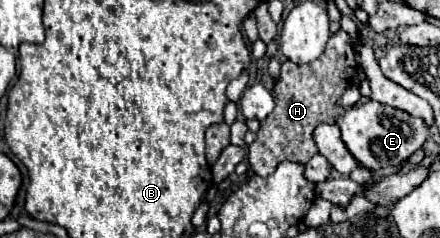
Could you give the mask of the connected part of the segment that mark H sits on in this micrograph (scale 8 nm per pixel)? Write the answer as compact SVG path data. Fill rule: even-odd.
M343 29L329 37L327 49L317 61L309 65L295 65L291 61L285 61L271 91L275 99L275 109L260 122L257 141L249 145L247 159L251 169L257 175L267 177L285 159L307 163L317 153L317 145L313 141L315 127L321 123L333 125L345 113L345 109L339 105L339 99L343 91L349 87L355 71L357 61L353 53L353 43Z

